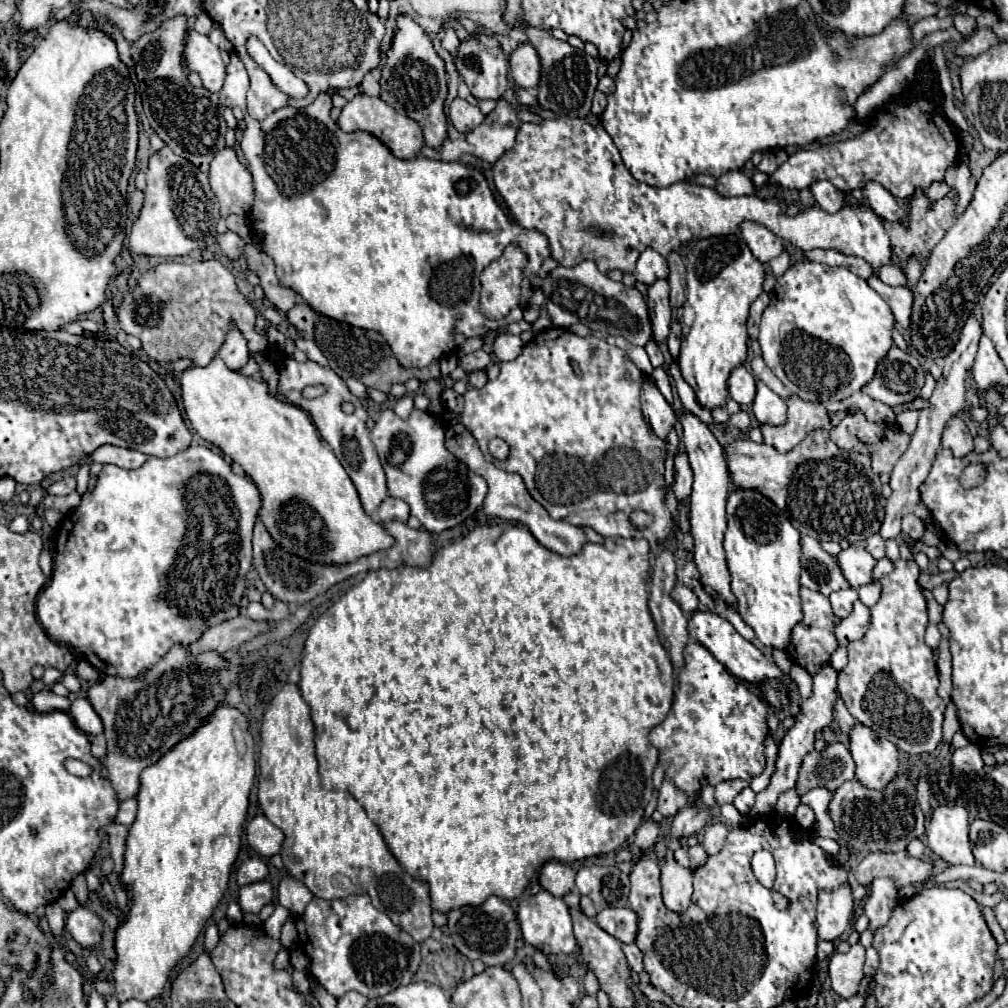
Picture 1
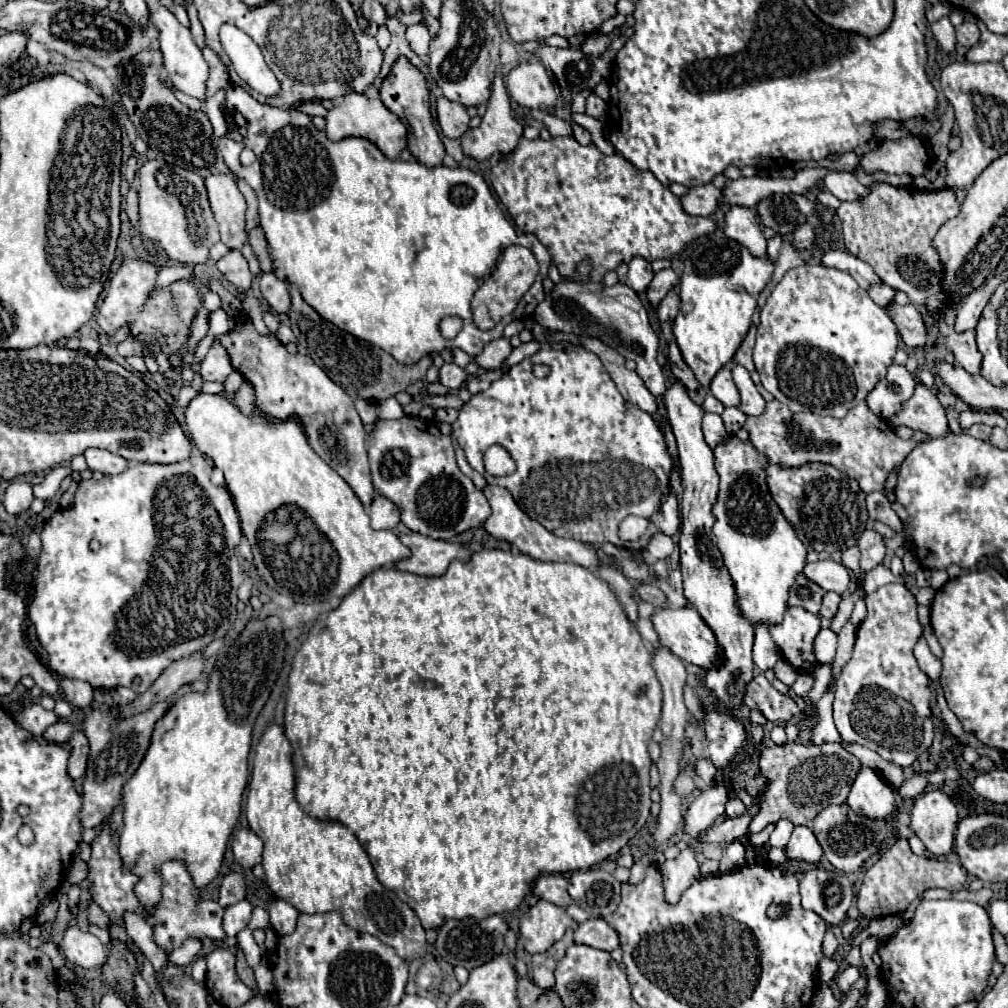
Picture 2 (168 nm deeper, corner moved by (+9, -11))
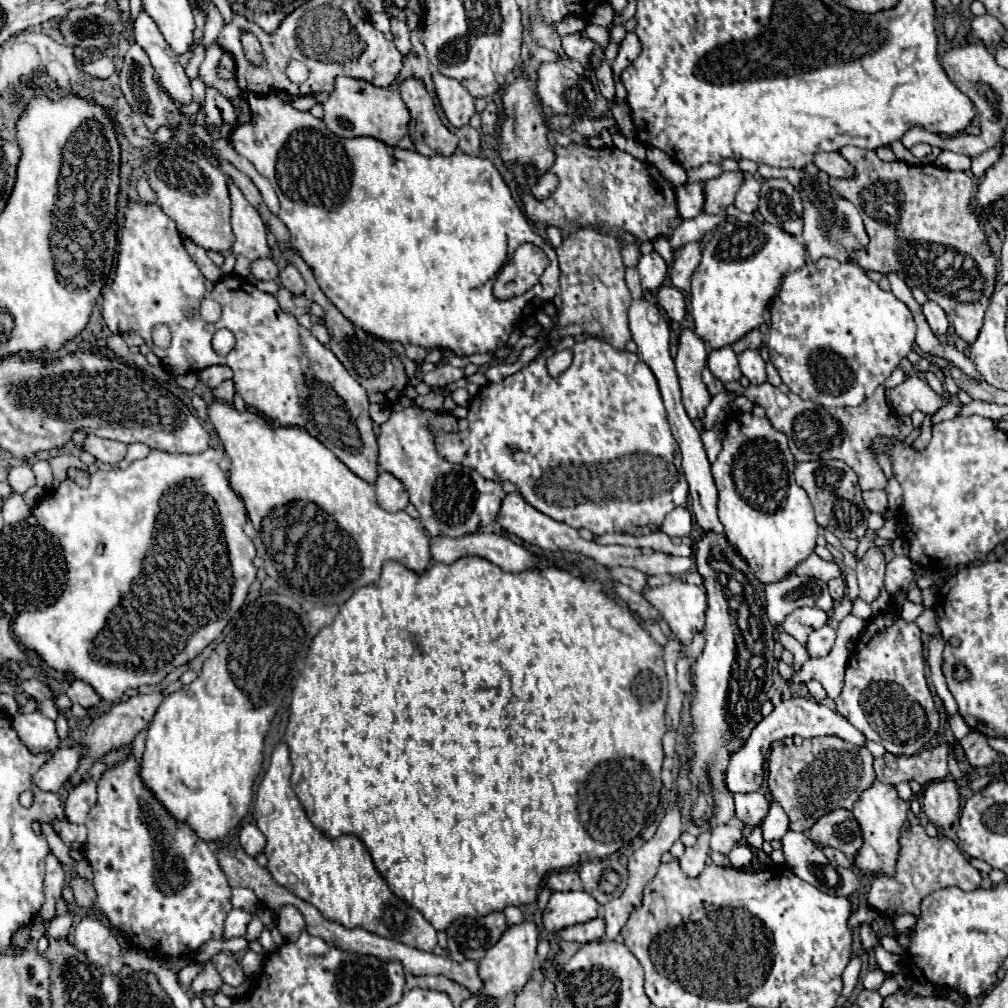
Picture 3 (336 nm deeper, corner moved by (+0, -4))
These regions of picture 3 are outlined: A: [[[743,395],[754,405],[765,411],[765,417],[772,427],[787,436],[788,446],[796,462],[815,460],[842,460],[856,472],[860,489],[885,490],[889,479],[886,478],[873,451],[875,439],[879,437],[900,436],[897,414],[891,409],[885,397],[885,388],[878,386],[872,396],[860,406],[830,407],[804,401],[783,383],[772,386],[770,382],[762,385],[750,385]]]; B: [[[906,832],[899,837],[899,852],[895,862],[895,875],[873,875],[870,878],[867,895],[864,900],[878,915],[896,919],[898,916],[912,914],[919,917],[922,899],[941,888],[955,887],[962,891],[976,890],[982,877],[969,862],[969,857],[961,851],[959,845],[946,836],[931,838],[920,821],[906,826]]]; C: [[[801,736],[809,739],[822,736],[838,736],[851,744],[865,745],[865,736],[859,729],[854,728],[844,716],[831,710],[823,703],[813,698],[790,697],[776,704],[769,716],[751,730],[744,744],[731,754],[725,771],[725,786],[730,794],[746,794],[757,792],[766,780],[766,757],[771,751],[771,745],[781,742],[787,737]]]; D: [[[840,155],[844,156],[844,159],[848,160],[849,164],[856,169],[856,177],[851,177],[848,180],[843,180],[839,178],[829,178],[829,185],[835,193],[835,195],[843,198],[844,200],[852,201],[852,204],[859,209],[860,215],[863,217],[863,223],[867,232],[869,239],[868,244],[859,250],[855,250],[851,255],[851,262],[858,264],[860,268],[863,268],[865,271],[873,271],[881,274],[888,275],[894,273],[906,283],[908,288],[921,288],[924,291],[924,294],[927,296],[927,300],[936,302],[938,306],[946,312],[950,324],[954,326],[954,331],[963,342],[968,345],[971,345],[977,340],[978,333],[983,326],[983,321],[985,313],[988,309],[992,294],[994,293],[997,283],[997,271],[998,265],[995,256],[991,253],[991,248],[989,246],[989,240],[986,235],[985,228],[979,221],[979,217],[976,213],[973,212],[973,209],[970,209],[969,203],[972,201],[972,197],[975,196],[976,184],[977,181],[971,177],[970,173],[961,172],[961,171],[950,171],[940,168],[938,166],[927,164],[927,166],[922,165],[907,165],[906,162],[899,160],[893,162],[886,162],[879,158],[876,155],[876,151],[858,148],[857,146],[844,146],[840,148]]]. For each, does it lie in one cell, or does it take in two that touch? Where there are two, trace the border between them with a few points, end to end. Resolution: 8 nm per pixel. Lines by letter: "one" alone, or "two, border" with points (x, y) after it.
A: one
B: one
C: one
D: one

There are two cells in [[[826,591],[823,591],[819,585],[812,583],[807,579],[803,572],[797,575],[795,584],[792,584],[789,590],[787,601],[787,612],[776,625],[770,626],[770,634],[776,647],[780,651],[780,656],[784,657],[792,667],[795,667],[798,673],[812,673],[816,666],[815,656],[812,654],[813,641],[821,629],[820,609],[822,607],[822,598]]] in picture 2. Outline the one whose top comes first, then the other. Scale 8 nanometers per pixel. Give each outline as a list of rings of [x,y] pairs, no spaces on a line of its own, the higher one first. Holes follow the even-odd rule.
[[[801,572],[800,575],[797,575],[795,584],[790,587],[787,606],[803,607],[804,610],[814,615],[820,615],[824,593],[826,591],[823,591],[819,585],[812,583]]]
[[[788,607],[783,620],[770,626],[770,634],[780,656],[791,663],[798,673],[810,674],[816,666],[812,654],[813,641],[820,629],[820,615],[814,615],[803,607]]]

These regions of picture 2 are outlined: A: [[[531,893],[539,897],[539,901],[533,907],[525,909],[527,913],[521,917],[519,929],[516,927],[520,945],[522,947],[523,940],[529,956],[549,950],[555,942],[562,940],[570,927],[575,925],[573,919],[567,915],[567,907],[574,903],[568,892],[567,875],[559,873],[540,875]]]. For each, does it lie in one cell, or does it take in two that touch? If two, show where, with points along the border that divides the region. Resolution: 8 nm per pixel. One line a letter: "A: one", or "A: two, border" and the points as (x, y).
A: two, border (539, 899), (543, 898), (566, 908)

